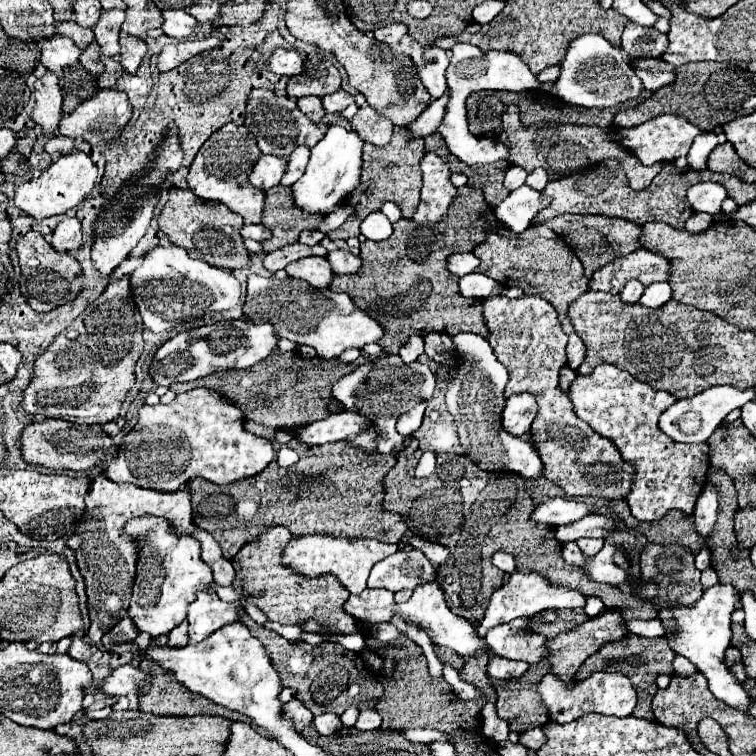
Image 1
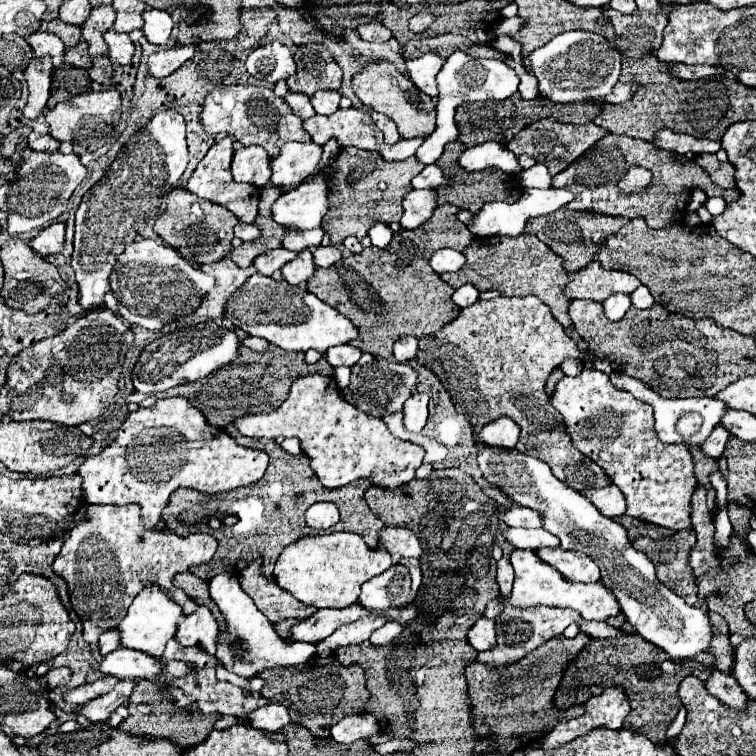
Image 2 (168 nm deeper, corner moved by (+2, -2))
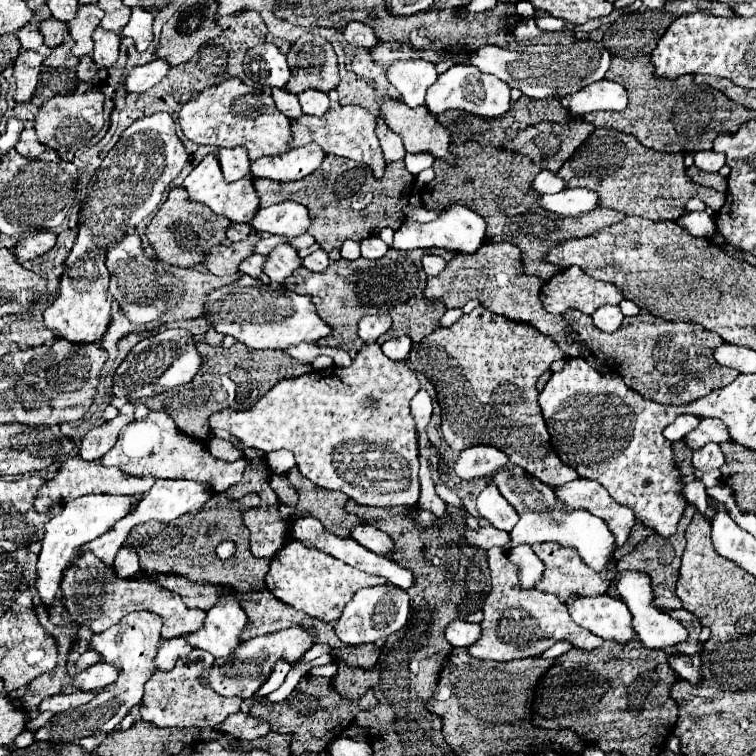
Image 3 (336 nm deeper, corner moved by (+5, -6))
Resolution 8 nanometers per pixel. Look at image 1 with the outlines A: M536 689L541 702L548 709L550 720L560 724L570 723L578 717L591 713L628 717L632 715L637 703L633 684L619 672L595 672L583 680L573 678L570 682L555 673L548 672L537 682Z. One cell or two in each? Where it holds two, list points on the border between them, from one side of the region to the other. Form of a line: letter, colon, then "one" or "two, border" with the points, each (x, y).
A: one

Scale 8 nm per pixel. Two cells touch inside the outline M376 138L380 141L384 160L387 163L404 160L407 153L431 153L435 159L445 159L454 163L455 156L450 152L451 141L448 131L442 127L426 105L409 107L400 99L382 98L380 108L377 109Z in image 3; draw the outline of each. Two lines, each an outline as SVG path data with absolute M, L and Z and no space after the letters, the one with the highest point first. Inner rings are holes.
M382 98L380 108L376 114L386 122L386 126L394 131L403 141L404 149L407 153L431 153L435 159L445 159L454 163L455 156L450 152L451 141L448 131L442 127L436 116L434 116L426 105L419 107L409 107L400 99Z
M378 116L376 123L376 138L380 141L380 147L382 149L384 160L387 163L393 163L393 161L404 160L404 156L407 154L404 149L403 141L400 135L397 135L394 131L391 131L386 122Z

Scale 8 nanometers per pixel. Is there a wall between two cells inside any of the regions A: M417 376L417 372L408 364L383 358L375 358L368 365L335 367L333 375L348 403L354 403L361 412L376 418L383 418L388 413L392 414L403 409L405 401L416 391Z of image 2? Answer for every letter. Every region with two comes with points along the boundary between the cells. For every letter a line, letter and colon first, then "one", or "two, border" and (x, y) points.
A: two, border (351, 367), (348, 386), (352, 391), (353, 402)

